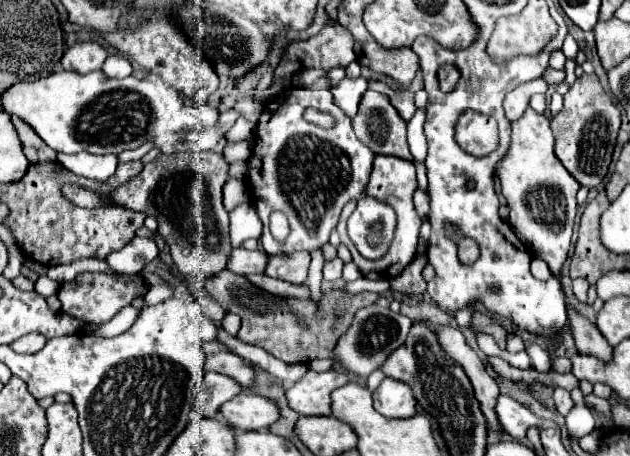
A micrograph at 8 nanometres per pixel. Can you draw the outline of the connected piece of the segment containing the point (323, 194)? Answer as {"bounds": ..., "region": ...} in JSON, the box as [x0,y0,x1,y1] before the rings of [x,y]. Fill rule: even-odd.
{"bounds":[246,88,374,254],"region":[[[288,88],[278,98],[270,100],[256,124],[252,154],[246,160],[246,178],[250,194],[262,220],[264,232],[260,244],[266,254],[282,252],[314,252],[322,248],[346,202],[364,198],[364,188],[370,180],[374,152],[364,146],[350,124],[350,118],[332,102],[328,90]],[[306,108],[318,108],[336,118],[336,126],[320,128],[304,120]],[[280,210],[290,220],[290,236],[280,244],[270,236],[268,216]]]}

